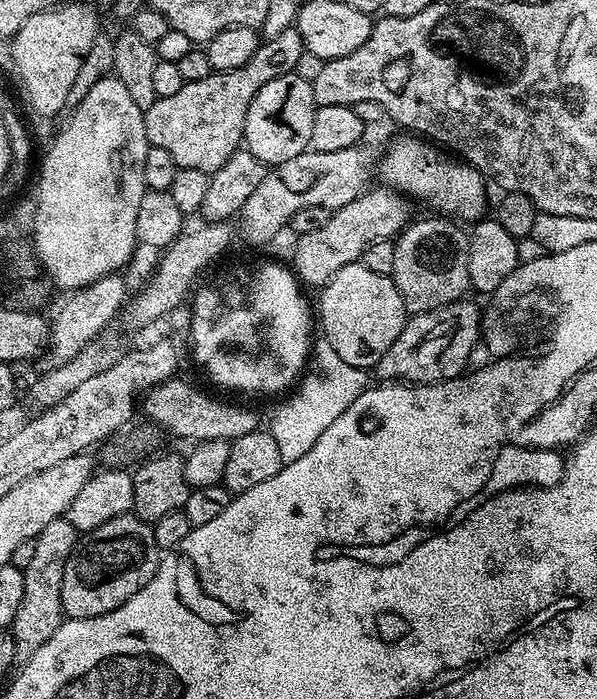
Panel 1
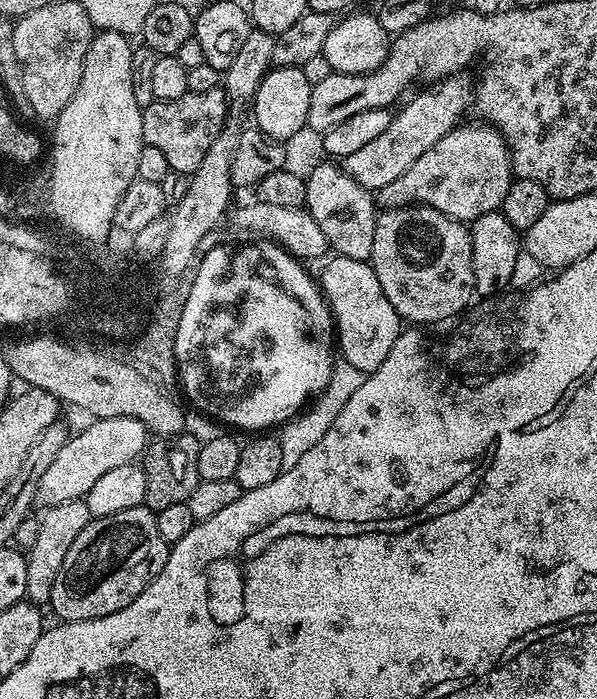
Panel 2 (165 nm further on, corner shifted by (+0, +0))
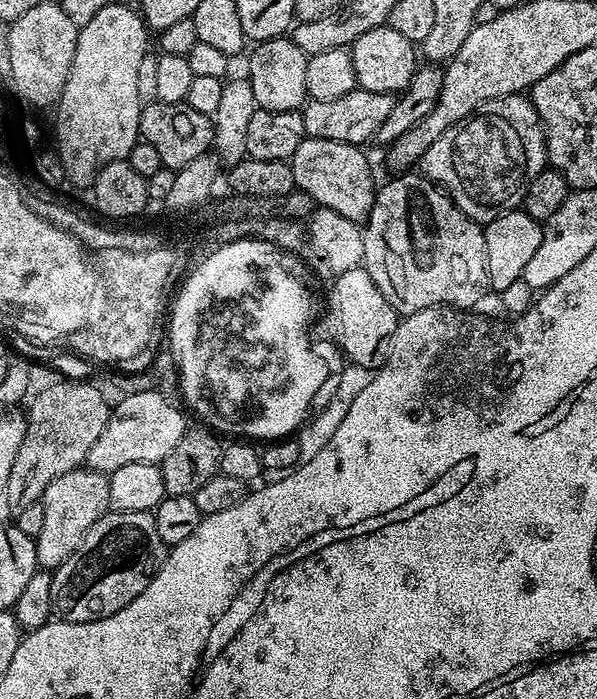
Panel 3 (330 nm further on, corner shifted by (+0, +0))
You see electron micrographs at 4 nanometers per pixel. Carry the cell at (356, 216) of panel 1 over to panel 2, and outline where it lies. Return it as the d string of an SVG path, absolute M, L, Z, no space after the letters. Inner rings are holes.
M487 122L479 123L463 123L438 138L402 178L394 178L390 186L378 189L379 207L387 210L420 205L461 222L471 222L482 218L482 214L497 211L514 179L512 153L497 128Z

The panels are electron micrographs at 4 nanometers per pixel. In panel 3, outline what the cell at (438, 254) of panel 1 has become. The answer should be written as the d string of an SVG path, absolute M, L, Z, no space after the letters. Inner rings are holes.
M396 174L389 184L379 185L376 201L363 225L364 258L362 266L374 278L378 290L401 317L446 304L449 308L475 309L489 291L486 274L486 242L483 227L472 220L433 181L423 174Z

